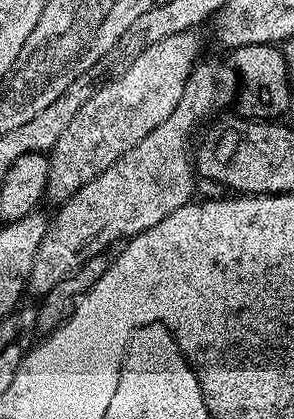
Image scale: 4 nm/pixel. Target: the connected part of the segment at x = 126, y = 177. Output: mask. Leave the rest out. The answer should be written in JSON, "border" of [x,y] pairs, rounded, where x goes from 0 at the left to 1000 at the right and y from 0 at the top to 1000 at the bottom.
{"border":[[[677,138],[663,150],[639,193],[626,203],[626,222],[612,232],[612,251],[490,337],[449,346],[408,384],[395,384],[340,422],[306,427],[255,465],[238,468],[207,487],[197,508],[167,525],[150,566],[136,575],[136,594],[122,594],[122,623],[109,623],[109,652],[102,654],[99,692],[119,695],[129,709],[150,706],[190,680],[190,671],[218,671],[218,661],[241,656],[259,640],[286,632],[313,613],[350,606],[371,580],[398,570],[439,573],[459,561],[517,547],[517,537],[544,537],[558,518],[599,508],[629,484],[650,482],[660,465],[660,427],[667,430],[667,389],[653,377],[653,341],[646,329],[660,310],[684,298],[697,284],[724,279],[738,265],[755,265],[769,253],[799,243],[810,222],[810,172],[796,167],[779,148],[755,141]]]}

